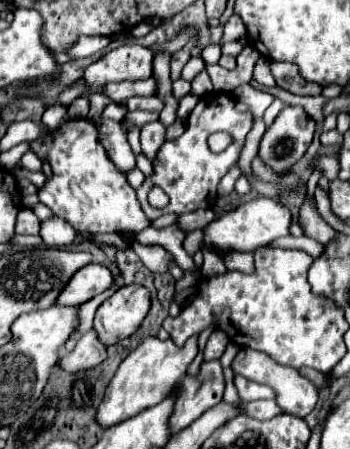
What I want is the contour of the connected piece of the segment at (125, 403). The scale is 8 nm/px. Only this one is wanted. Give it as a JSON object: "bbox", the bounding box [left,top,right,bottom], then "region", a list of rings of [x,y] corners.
{"bbox":[97,336,199,428],"region":[[[157,336],[143,338],[141,344],[129,352],[129,356],[119,364],[115,376],[111,378],[105,398],[97,410],[99,424],[109,428],[115,426],[127,418],[133,418],[141,410],[147,410],[149,406],[155,406],[167,398],[167,394],[173,392],[175,384],[183,380],[187,374],[187,366],[195,360],[199,354],[199,336],[191,336],[183,346],[177,346],[171,338],[161,340]]]}

